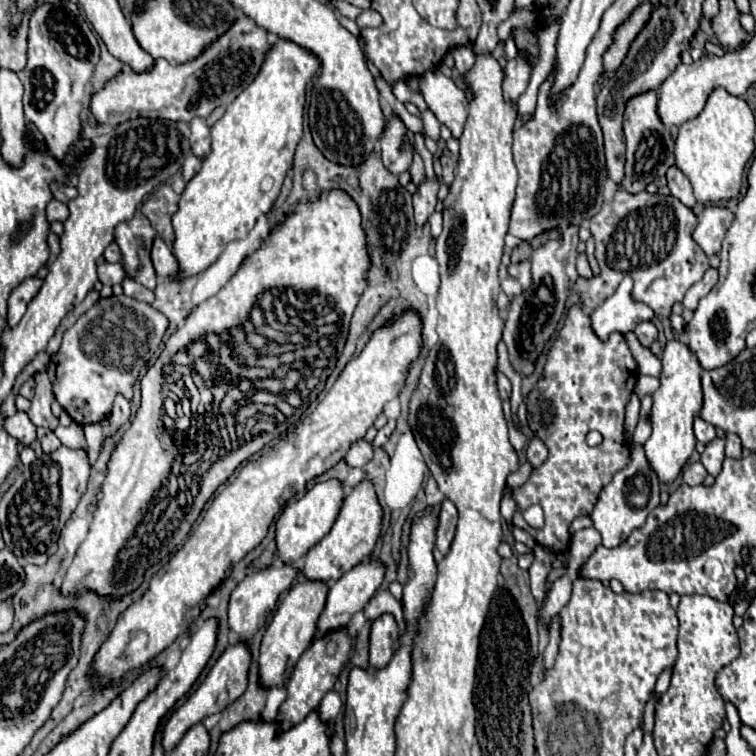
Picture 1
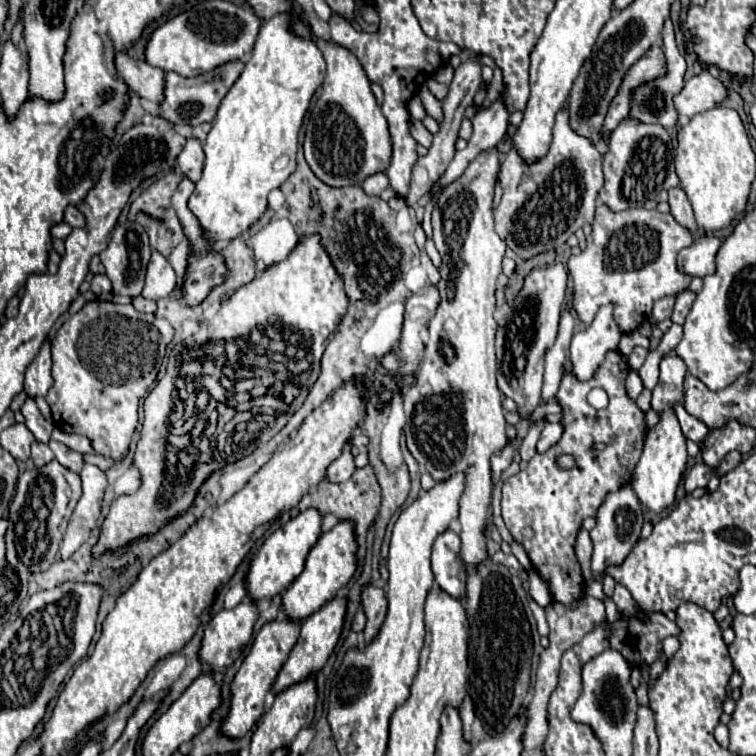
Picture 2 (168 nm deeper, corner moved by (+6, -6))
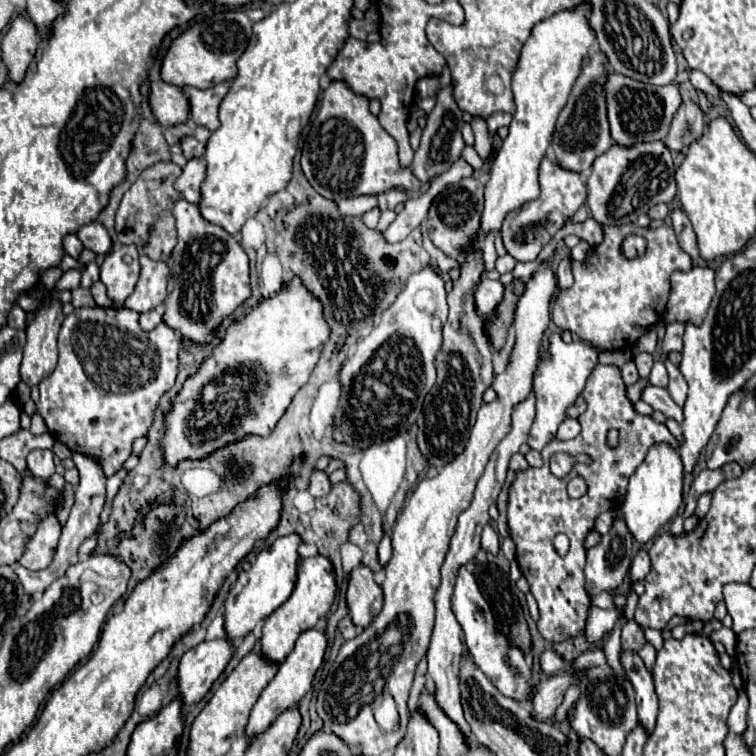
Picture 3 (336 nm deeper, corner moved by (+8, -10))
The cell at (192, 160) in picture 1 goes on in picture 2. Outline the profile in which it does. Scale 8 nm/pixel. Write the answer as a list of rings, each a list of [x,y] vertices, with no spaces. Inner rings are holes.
[[[184,176],[182,182],[178,184],[178,190],[174,192],[172,202],[174,202],[174,210],[176,210],[176,214],[178,214],[178,218],[180,218],[182,226],[184,226],[184,234],[186,234],[186,238],[190,240],[190,248],[194,250],[194,252],[188,256],[188,270],[186,270],[184,290],[186,290],[186,302],[188,302],[190,306],[196,306],[196,304],[200,304],[200,302],[206,298],[206,294],[208,294],[214,286],[218,286],[218,284],[226,278],[226,266],[224,266],[222,256],[218,256],[214,250],[210,250],[210,244],[208,244],[206,240],[202,240],[202,230],[200,230],[200,226],[198,226],[198,220],[194,218],[194,214],[192,214],[192,212],[188,210],[188,206],[186,206],[186,202],[188,202],[188,198],[190,198],[192,192],[194,192],[194,182]]]

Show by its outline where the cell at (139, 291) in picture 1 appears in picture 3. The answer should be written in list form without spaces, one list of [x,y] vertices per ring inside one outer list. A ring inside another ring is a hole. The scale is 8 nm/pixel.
[[[150,310],[148,314],[142,314],[142,316],[140,316],[140,328],[142,328],[144,332],[154,330],[160,322],[162,322],[162,318],[160,318],[160,314],[158,314],[156,310]]]

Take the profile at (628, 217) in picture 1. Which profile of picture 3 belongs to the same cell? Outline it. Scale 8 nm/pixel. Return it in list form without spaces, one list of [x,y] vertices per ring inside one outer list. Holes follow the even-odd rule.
[[[662,224],[656,230],[604,226],[604,242],[586,260],[572,262],[574,284],[558,292],[552,304],[552,320],[560,330],[578,334],[582,342],[598,350],[630,348],[648,328],[662,320],[672,272],[690,268],[692,260],[678,246],[670,224]],[[636,240],[642,240],[642,244]]]

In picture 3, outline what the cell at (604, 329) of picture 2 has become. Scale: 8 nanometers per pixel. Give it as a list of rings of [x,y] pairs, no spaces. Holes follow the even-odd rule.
[[[560,334],[550,336],[550,356],[546,360],[540,360],[538,370],[534,374],[534,394],[536,394],[536,420],[530,430],[528,446],[534,450],[542,450],[550,440],[556,438],[556,430],[560,422],[566,418],[568,406],[576,402],[576,398],[582,394],[588,374],[598,364],[598,350],[594,346],[588,346],[586,342],[562,342]]]

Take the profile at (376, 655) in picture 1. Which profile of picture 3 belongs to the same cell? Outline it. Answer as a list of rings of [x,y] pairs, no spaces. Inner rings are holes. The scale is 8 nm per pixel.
[[[360,564],[350,572],[346,604],[352,622],[360,628],[368,626],[368,622],[372,622],[372,618],[380,612],[384,596],[380,594],[380,586],[372,580],[372,570],[368,566]]]

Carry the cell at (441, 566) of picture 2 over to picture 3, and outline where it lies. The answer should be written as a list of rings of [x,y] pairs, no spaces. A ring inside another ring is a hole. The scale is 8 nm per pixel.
[[[460,568],[460,572],[458,572],[454,596],[452,596],[452,608],[464,630],[464,644],[466,644],[472,660],[476,662],[476,666],[492,680],[492,684],[504,696],[514,698],[518,702],[530,702],[532,696],[536,694],[536,682],[532,682],[532,666],[528,664],[524,652],[518,646],[512,646],[506,640],[506,636],[498,630],[490,604],[486,602],[474,576],[466,568]]]

